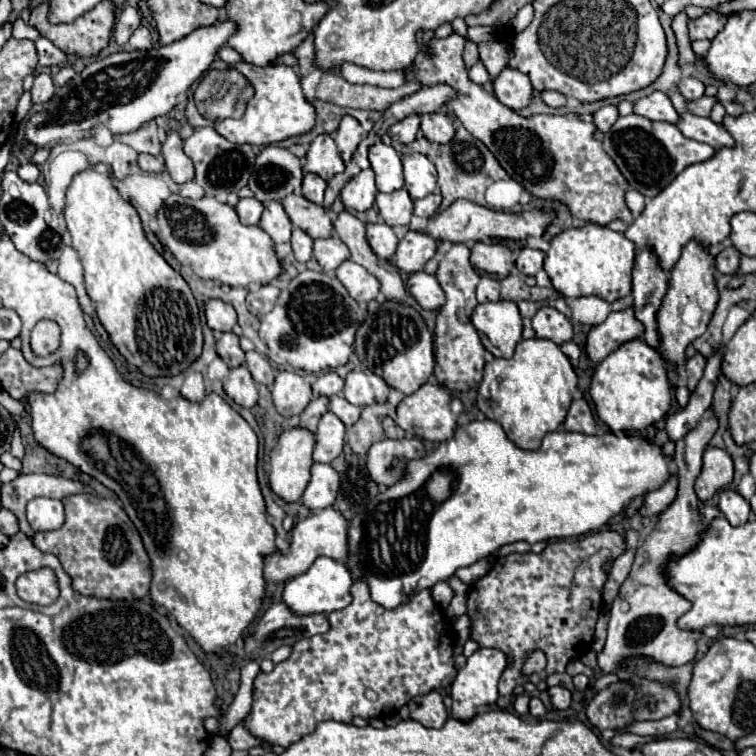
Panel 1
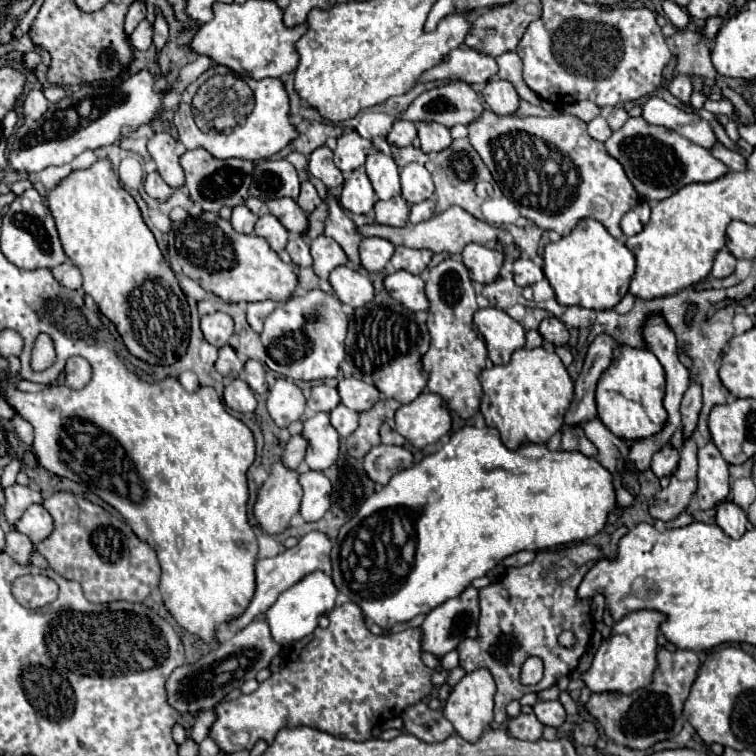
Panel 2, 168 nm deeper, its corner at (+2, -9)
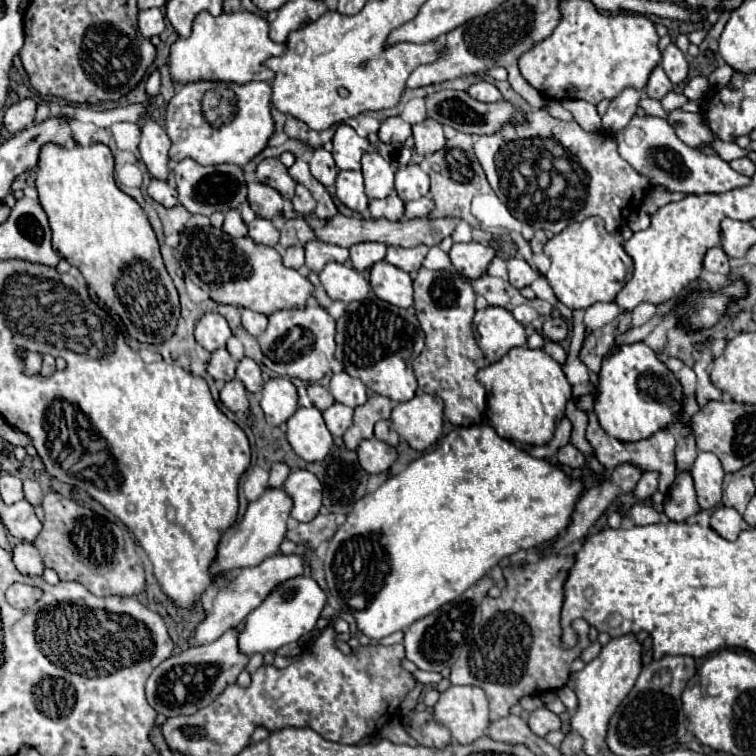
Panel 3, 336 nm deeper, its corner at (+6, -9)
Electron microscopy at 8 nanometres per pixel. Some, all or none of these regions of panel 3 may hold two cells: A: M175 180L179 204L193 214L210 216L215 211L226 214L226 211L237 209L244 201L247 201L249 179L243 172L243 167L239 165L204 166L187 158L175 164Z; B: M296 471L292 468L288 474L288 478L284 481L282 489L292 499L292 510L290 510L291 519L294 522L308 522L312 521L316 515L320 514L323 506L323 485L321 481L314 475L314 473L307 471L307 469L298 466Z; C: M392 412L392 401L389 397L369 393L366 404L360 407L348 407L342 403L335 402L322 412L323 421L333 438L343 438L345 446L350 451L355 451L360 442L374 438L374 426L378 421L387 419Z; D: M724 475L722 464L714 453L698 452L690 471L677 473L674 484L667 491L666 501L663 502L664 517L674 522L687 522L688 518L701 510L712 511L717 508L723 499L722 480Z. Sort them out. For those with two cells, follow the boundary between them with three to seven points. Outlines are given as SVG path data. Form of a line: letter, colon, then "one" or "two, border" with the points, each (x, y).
A: one
B: one
C: two, border (354, 409), (352, 422), (343, 433), (343, 437)
D: two, border (689, 471), (697, 503), (701, 509)

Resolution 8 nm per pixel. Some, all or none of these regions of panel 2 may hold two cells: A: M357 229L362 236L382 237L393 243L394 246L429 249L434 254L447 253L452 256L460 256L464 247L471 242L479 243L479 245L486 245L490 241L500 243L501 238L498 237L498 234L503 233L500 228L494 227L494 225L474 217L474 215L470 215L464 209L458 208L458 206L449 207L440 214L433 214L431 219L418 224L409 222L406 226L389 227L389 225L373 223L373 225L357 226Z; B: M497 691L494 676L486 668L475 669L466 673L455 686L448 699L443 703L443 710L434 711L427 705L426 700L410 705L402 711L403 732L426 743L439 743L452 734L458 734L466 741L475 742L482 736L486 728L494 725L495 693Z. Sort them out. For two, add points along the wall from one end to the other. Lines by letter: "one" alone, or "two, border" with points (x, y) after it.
A: one
B: two, border (442, 710), (441, 713), (453, 726), (455, 733)

